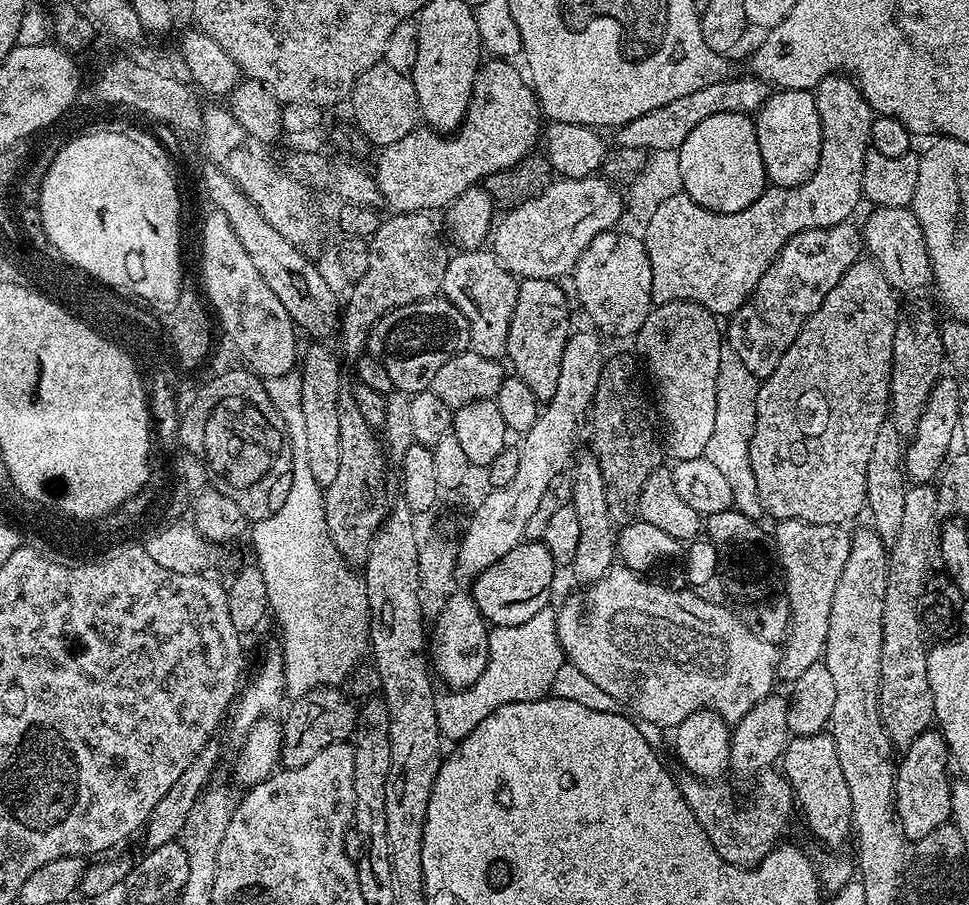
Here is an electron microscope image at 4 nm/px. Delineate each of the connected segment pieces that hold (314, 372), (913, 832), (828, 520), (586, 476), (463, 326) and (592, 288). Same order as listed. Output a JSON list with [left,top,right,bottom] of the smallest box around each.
[[298,342,342,489],[896,730,952,841],[750,258,902,525],[570,450,618,586],[366,294,470,394],[572,230,653,339]]

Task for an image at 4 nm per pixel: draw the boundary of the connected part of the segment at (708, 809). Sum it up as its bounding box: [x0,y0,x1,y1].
[676,770,794,868]

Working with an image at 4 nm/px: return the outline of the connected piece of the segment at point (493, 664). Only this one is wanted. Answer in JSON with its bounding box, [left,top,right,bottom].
[436,606,566,742]

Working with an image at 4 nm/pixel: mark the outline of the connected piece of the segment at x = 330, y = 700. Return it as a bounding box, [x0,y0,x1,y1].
[280,687,357,767]

